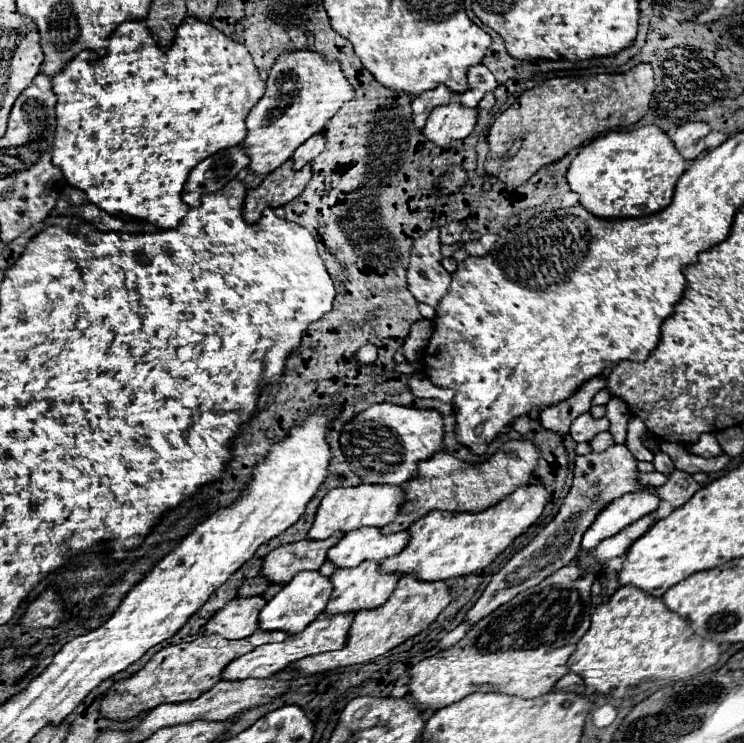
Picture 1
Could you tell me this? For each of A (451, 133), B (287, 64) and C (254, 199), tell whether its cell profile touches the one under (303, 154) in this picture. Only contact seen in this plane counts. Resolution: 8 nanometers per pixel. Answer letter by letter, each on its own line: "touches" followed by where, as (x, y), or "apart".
A: apart
B: touches (304, 142)
C: touches (299, 169)

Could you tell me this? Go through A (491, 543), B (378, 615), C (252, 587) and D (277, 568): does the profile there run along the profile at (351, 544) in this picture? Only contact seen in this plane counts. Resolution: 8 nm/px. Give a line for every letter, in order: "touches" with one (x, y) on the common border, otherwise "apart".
A: touches (398, 552)
B: apart
C: apart
D: touches (333, 545)

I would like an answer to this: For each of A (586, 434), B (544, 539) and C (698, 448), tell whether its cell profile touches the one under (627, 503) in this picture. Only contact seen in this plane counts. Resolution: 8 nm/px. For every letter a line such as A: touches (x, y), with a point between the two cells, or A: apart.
A: apart
B: touches (605, 507)
C: apart

